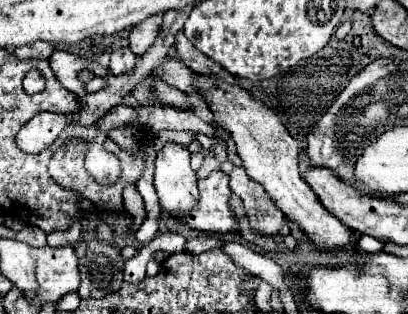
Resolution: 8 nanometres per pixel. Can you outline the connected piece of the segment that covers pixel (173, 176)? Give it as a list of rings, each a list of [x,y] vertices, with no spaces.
[[[167,142],[155,160],[155,188],[161,210],[171,218],[189,212],[197,200],[197,176],[189,166],[187,146]]]

